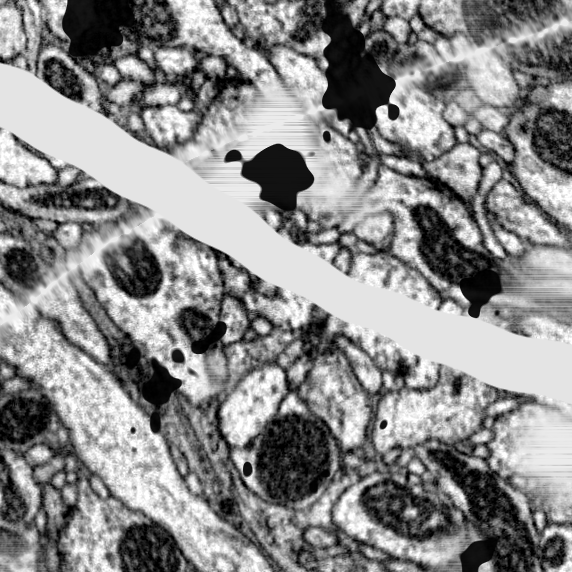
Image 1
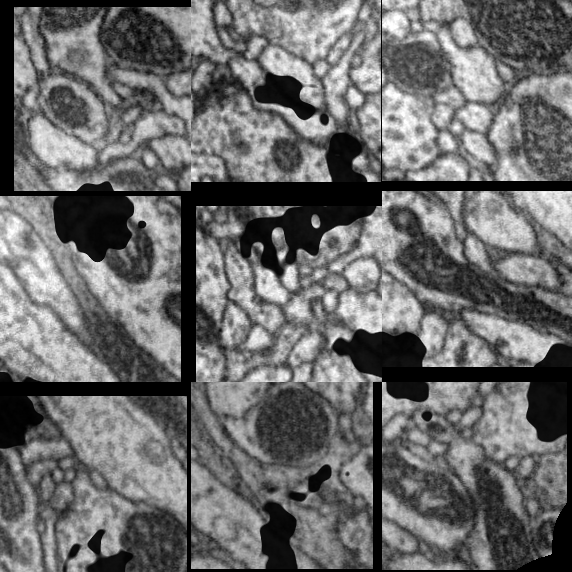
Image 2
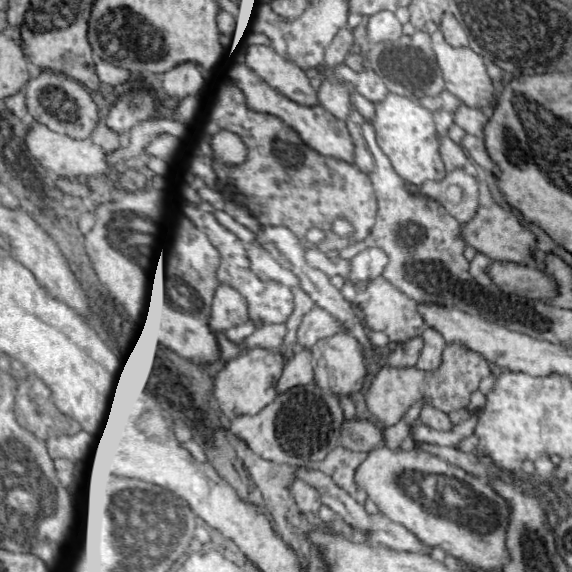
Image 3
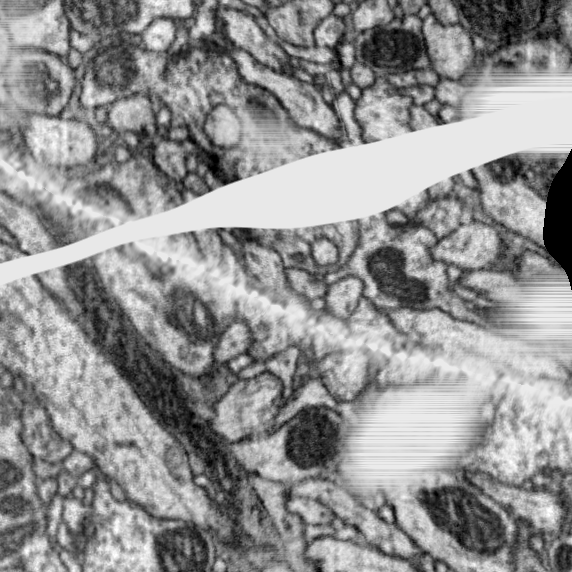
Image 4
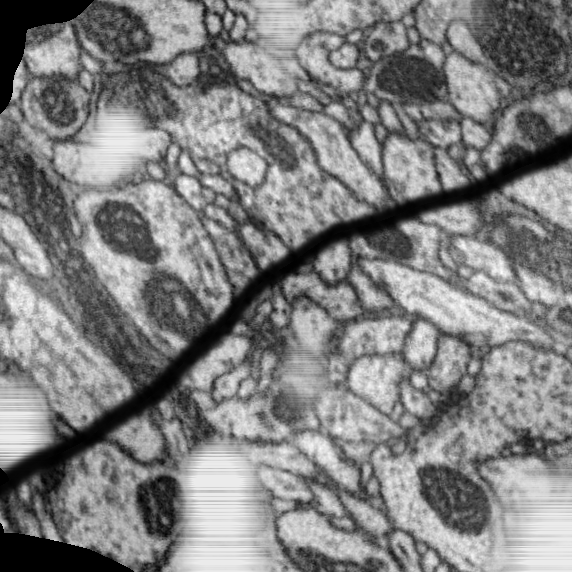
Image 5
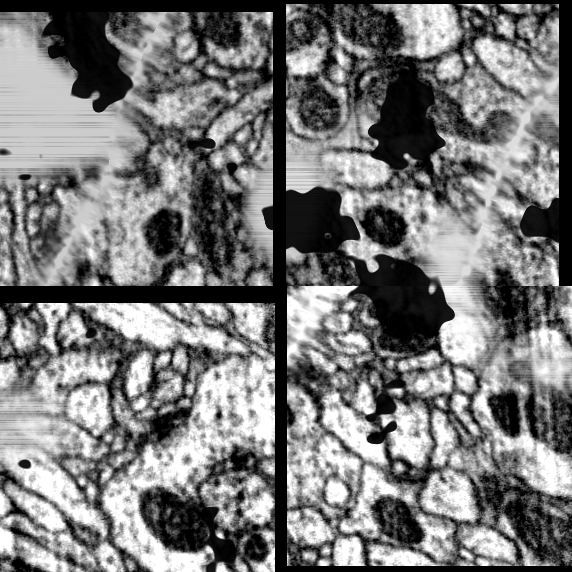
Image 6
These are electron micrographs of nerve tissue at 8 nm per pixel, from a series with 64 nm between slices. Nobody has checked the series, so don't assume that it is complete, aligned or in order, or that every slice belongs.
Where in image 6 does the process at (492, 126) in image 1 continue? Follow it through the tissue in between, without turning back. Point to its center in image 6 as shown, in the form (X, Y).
(467, 381)

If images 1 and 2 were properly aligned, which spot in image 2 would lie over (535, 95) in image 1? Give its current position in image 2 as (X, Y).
(526, 93)

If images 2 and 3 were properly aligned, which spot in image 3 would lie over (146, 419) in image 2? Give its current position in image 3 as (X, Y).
(145, 398)

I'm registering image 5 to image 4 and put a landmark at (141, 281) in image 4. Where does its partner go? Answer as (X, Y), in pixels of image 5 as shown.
(135, 279)

